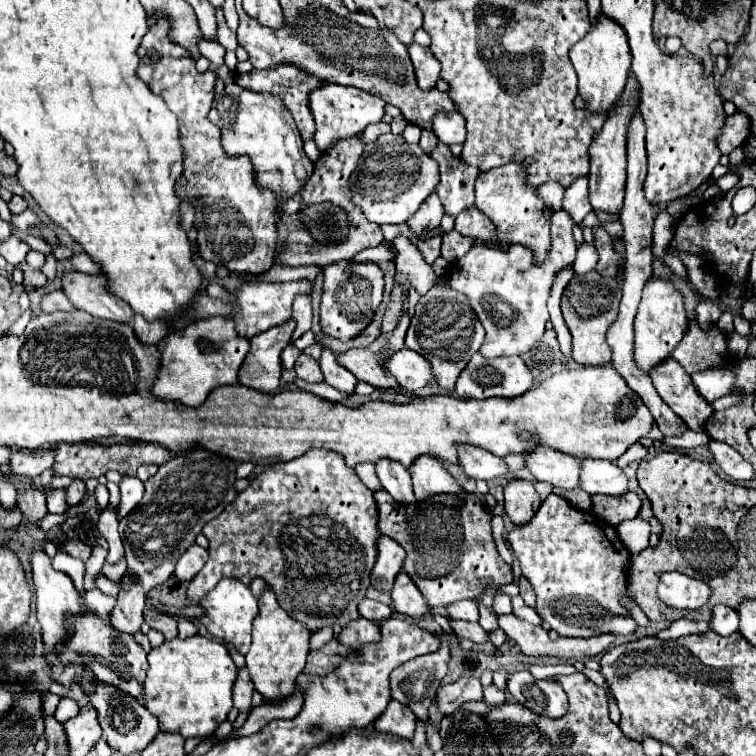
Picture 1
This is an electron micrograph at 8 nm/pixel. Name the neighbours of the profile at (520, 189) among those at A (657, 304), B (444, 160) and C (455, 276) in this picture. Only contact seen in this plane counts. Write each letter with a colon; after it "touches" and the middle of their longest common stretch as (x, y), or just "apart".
A: apart
B: touches (475, 189)
C: touches (529, 247)

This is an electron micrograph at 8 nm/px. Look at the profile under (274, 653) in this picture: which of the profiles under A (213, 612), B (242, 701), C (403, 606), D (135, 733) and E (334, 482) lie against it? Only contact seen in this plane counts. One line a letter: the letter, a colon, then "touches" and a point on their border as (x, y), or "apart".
A: touches (251, 626)
B: touches (250, 677)
C: apart
D: apart
E: touches (286, 610)

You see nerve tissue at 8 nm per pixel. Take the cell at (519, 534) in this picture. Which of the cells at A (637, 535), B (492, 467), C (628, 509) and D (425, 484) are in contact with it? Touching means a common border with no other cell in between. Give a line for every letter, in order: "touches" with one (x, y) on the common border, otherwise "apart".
A: touches (622, 542)
B: apart
C: touches (603, 520)
D: apart

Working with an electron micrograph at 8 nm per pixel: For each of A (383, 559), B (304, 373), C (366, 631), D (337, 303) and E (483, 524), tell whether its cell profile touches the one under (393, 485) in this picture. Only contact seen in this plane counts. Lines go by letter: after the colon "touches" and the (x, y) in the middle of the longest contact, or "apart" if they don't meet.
A: apart
B: apart
C: apart
D: apart
E: touches (395, 499)

